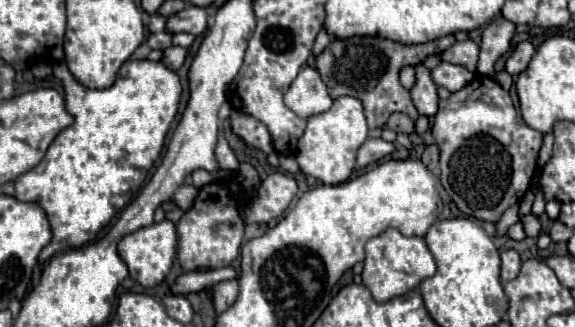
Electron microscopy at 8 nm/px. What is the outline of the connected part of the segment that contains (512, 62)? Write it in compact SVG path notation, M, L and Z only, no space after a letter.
M520 42L520 44L516 44L516 48L512 50L512 54L510 54L510 58L506 60L506 72L508 74L520 74L526 66L528 66L528 62L530 62L530 58L534 56L534 46L530 44L530 42Z

